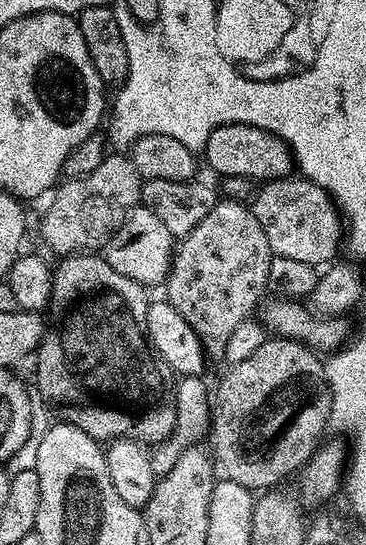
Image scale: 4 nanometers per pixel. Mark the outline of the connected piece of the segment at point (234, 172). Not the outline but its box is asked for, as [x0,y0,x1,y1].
[204,124,295,182]

